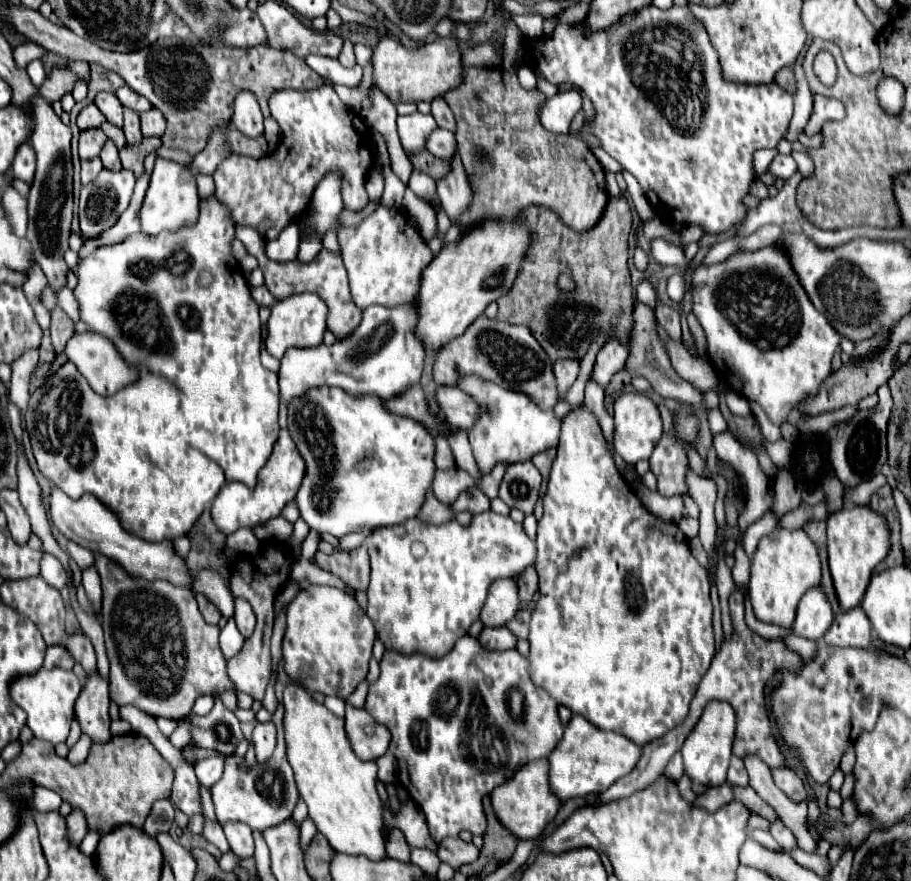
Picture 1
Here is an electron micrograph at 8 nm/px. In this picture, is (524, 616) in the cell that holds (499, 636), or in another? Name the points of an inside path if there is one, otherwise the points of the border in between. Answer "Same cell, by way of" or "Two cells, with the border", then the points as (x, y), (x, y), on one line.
Two cells, with the border (506, 626), (517, 637), (517, 640)

